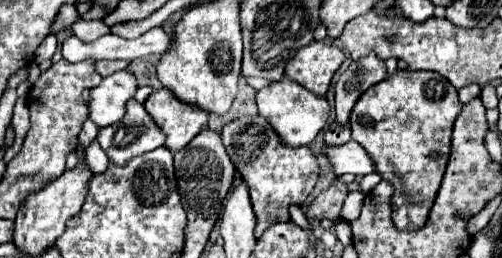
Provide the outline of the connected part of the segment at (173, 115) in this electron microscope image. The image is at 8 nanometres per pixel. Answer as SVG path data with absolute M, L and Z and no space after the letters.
M167 88L153 92L145 100L145 108L155 120L155 124L167 134L165 146L171 152L185 148L205 126L209 114L193 104L185 104L175 94L169 94Z

